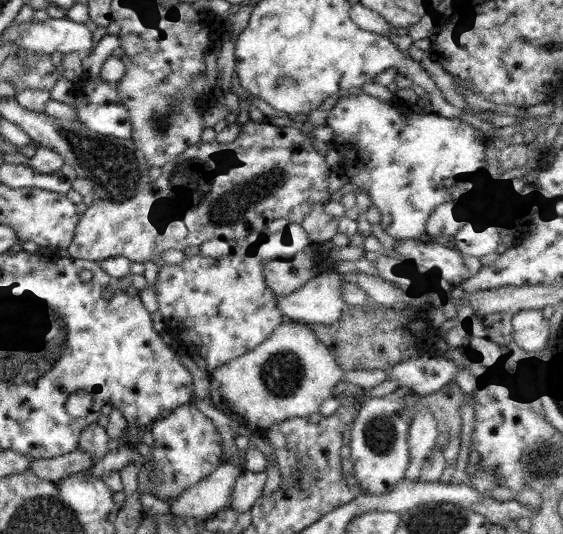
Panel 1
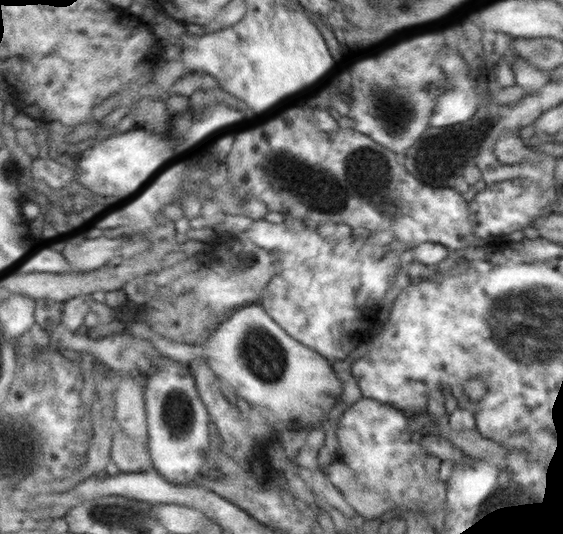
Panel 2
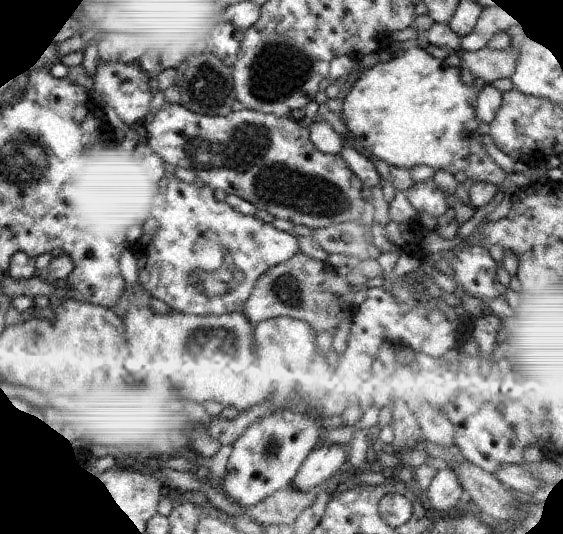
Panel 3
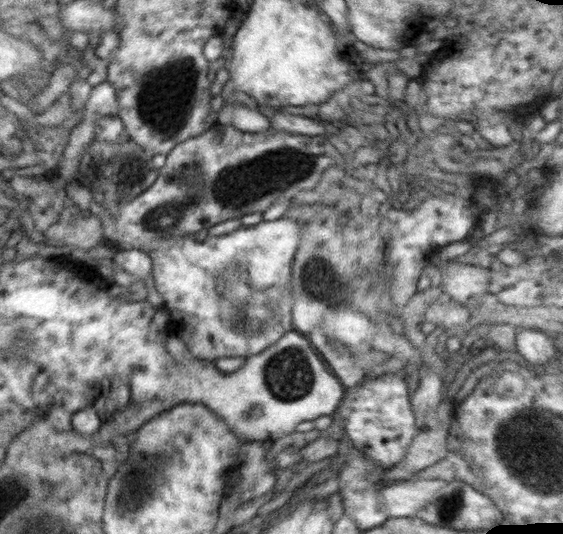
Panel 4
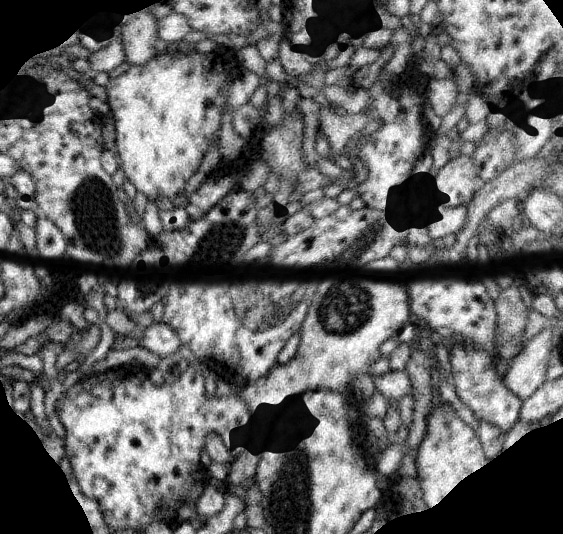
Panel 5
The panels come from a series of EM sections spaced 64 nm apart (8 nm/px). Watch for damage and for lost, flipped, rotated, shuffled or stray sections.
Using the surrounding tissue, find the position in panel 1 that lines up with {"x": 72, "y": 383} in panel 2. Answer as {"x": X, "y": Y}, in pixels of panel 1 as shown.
{"x": 480, "y": 399}

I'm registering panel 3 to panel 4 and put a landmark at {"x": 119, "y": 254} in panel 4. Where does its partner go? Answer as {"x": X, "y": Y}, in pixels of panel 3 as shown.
{"x": 143, "y": 148}

